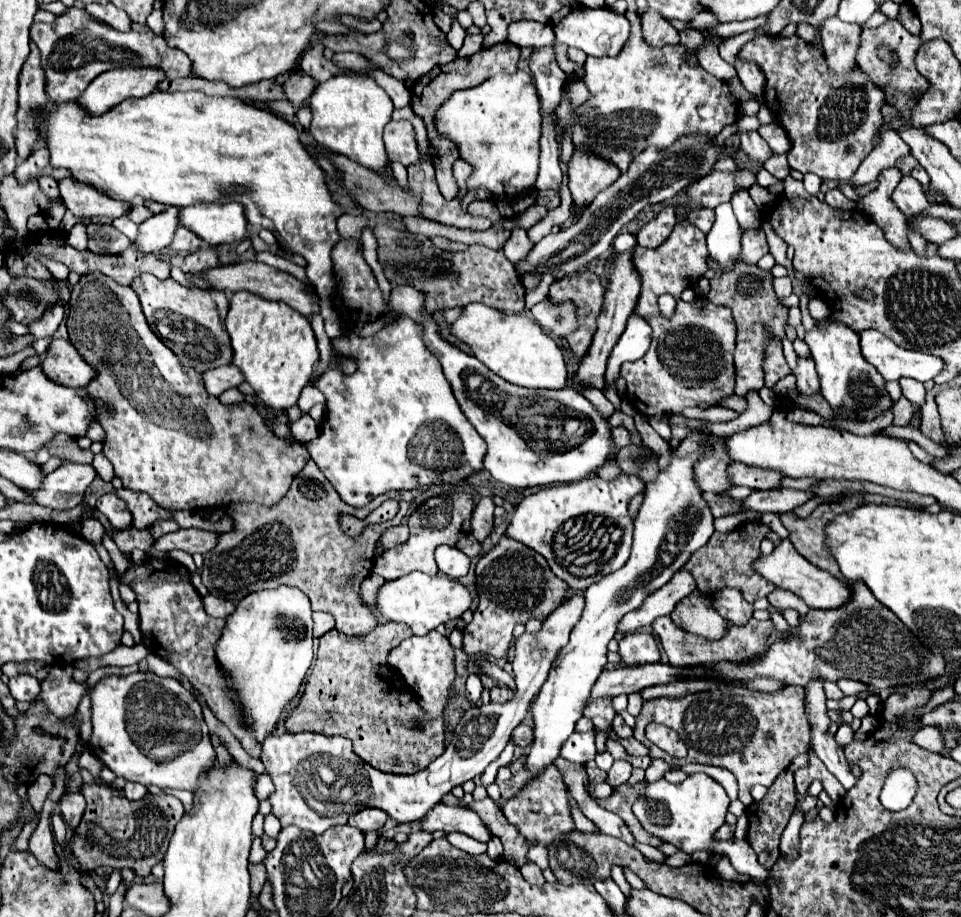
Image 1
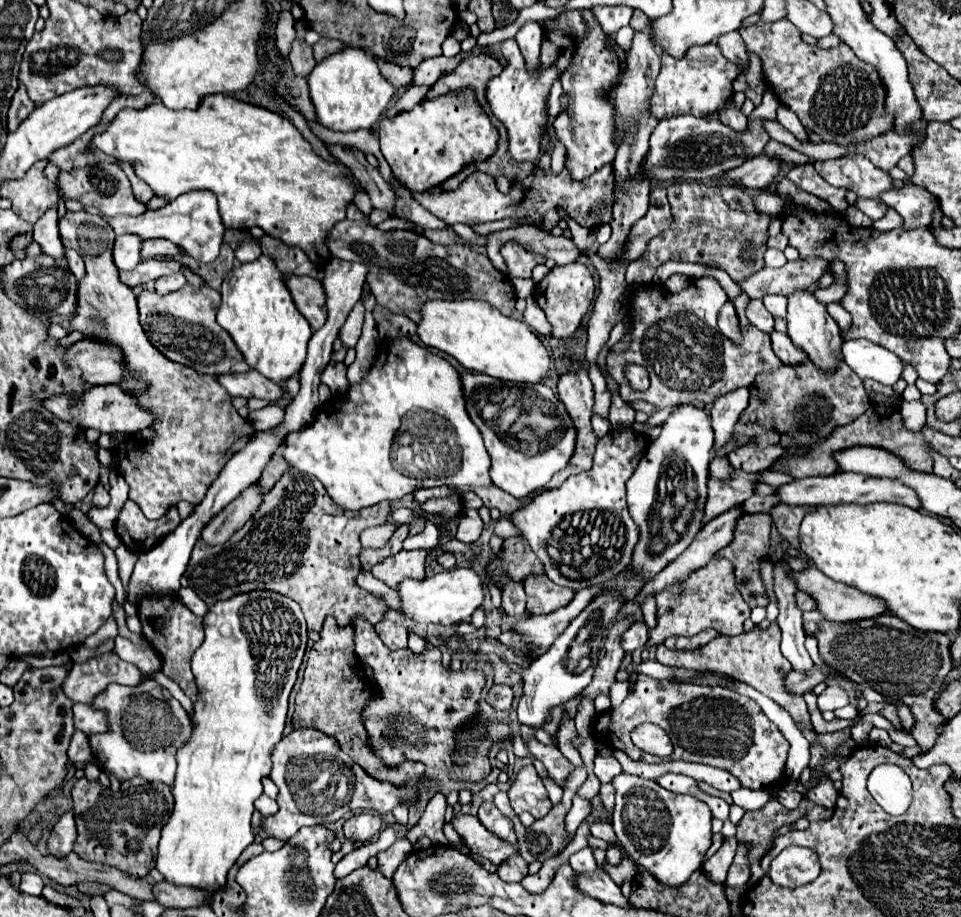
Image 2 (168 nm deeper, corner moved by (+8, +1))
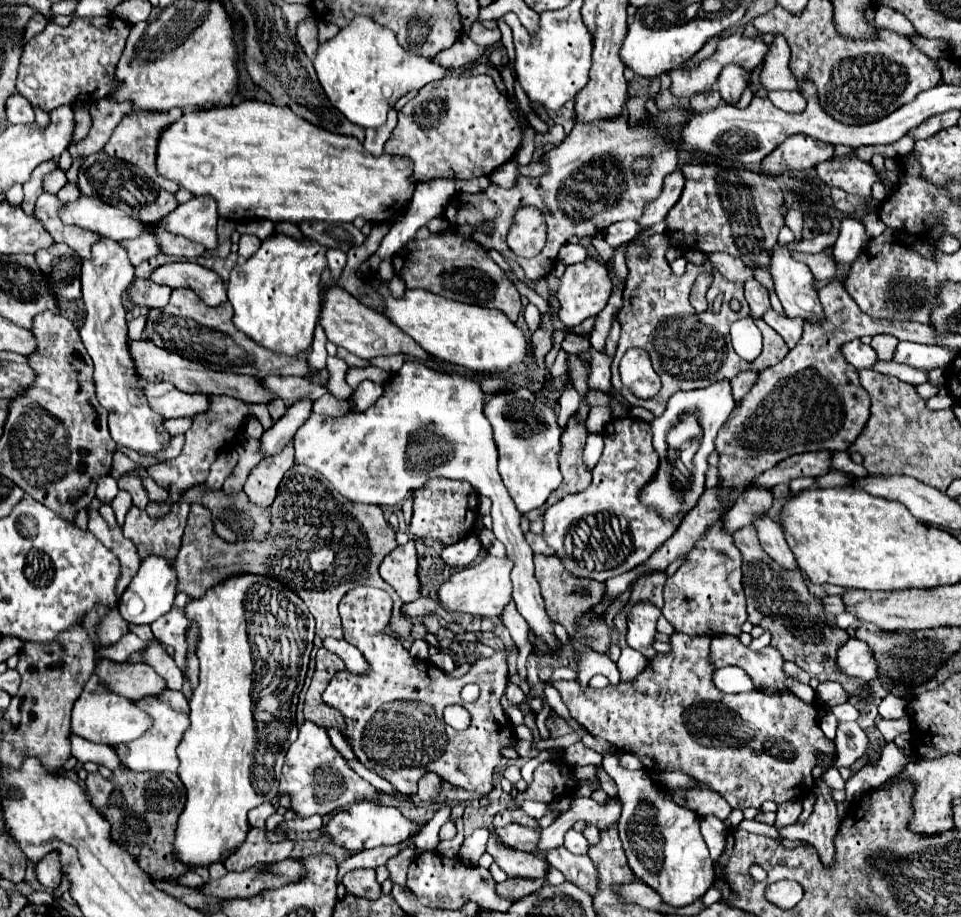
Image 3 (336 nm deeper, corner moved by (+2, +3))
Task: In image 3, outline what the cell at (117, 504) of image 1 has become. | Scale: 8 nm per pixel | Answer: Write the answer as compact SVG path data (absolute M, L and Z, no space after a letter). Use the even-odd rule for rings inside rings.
M106 475L98 481L98 487L96 487L96 497L102 501L102 503L110 503L118 493L118 485L114 481L114 477Z

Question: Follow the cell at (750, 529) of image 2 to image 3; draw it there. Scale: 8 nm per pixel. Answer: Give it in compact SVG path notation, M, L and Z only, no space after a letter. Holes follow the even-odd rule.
M754 525L742 527L732 537L734 537L736 547L742 553L742 571L744 571L742 585L746 591L748 621L754 625L760 625L762 629L772 631L772 645L782 651L786 661L796 663L802 671L810 673L810 677L816 677L820 683L838 681L844 685L844 689L850 695L866 699L866 695L862 695L864 681L860 679L854 681L852 677L842 675L840 671L836 671L836 665L834 665L836 651L842 643L846 643L848 631L838 629L834 621L830 627L828 615L824 613L818 599L814 595L810 597L800 577L800 571L794 571L794 573L784 571L778 563L774 563L774 559L762 549Z

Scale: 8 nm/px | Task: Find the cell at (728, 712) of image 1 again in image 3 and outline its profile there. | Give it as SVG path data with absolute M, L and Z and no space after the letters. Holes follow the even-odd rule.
M674 633L670 637L670 651L658 653L654 661L648 661L646 669L634 683L608 685L606 689L580 691L578 681L554 681L570 715L586 727L594 737L600 737L612 747L636 755L646 769L656 771L684 771L702 781L716 793L720 793L732 809L760 807L764 801L782 803L794 797L806 797L814 785L812 769L816 767L816 751L834 753L832 741L826 741L818 727L818 711L806 705L796 695L768 697L762 691L728 695L714 687L710 675L714 667L708 663L710 637L690 637L686 633Z

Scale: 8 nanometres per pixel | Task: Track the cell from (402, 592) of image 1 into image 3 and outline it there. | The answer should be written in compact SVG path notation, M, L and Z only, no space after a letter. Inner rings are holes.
M488 555L484 557L484 561L470 565L466 569L458 569L454 575L450 575L450 579L444 581L442 587L438 589L438 601L450 613L472 613L482 617L500 615L504 605L510 601L512 591L510 571L512 571L510 559L498 559Z

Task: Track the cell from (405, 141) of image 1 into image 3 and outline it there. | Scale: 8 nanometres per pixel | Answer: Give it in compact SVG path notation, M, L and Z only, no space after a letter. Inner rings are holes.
M476 75L476 77L446 77L434 83L424 85L418 95L408 101L398 113L398 125L390 133L390 139L384 145L384 153L400 155L414 163L414 173L410 177L412 183L422 183L430 179L472 179L480 175L490 175L494 169L510 161L522 141L522 123L518 115L510 113L516 105L502 93L498 93L492 77Z

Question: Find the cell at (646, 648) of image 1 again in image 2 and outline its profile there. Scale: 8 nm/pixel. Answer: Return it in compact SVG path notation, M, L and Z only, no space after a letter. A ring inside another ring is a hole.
M636 621L636 623L622 635L622 647L624 647L624 651L632 653L632 651L636 651L636 649L642 649L644 643L648 641L648 633L650 633L648 625L646 625L644 621Z

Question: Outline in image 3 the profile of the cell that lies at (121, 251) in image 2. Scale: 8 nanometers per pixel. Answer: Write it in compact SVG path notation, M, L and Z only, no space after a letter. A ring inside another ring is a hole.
M102 239L92 247L92 259L82 261L82 301L86 305L86 323L80 327L80 339L94 361L94 381L96 395L102 407L110 413L108 427L112 439L128 449L156 453L168 445L170 435L162 429L162 417L156 415L140 389L142 379L136 377L132 359L128 353L128 329L126 329L126 309L122 307L122 291L134 281L134 265L126 257L126 249L120 243Z

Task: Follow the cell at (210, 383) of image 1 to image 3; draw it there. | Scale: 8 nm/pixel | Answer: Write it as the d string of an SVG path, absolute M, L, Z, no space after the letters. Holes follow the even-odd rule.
M270 375L260 379L262 385L266 385L266 389L270 389L270 393L276 393L274 397L288 401L298 401L302 397L310 397L310 399L318 399L326 393L324 385L314 385L310 381L306 381L304 377L284 377L284 375Z

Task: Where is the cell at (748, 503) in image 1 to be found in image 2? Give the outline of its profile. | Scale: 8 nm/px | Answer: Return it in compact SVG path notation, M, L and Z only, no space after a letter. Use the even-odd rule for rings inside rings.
M834 473L828 477L808 477L808 479L796 479L788 485L778 487L778 497L784 503L790 505L838 505L838 503L858 503L868 505L872 501L892 501L900 503L912 509L922 509L920 499L914 489L900 483L898 479L884 479L884 477L868 477L860 473Z

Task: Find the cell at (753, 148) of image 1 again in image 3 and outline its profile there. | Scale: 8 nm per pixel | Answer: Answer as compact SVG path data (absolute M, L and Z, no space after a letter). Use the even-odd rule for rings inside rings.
M728 65L722 69L722 73L718 77L718 93L724 103L736 105L748 83L750 83L748 71L740 69L738 65Z

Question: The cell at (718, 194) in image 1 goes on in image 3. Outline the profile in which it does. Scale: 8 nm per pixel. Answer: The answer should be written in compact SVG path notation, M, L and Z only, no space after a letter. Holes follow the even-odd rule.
M794 135L776 147L764 161L762 171L770 177L780 177L786 171L804 171L810 169L834 155L832 145L826 145L818 139L806 135Z

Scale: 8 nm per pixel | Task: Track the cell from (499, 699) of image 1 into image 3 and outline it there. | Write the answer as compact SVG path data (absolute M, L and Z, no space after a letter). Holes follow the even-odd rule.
M508 683L508 687L506 687L506 699L510 701L510 703L514 703L514 705L520 705L522 701L524 701L524 691L518 687L518 685L514 685L514 683Z

